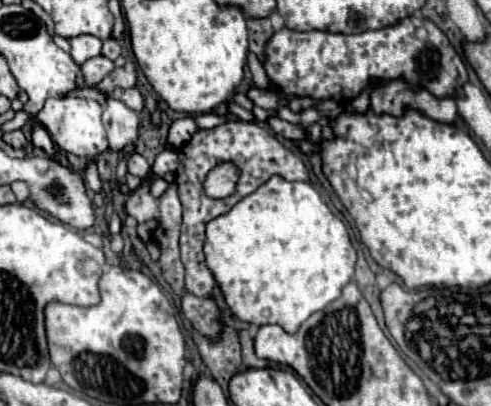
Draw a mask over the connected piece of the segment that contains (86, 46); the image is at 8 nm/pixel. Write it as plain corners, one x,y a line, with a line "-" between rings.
78,35
74,39
70,39
70,55
74,57
74,61
78,65
82,65
84,61
98,57
102,53
102,39
94,37
94,35

